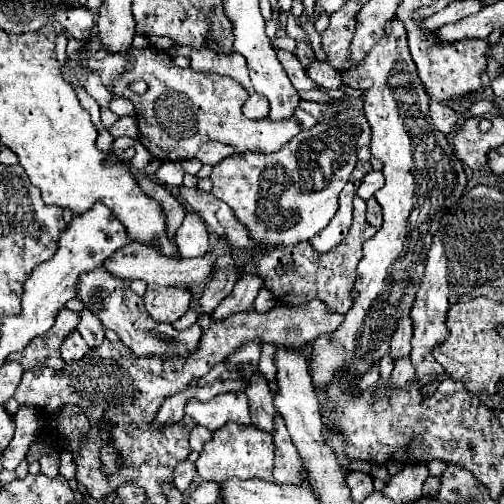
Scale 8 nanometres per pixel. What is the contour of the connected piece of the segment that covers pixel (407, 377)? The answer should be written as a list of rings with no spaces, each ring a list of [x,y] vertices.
[[[409,357],[397,359],[389,383],[391,383],[395,389],[403,389],[403,387],[411,387],[413,381],[415,381],[415,369],[413,369]]]

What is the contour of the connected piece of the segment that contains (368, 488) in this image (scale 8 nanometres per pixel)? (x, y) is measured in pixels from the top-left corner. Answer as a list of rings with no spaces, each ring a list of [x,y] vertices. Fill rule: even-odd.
[[[351,471],[345,477],[345,483],[351,491],[351,499],[355,503],[361,503],[365,497],[369,497],[375,487],[373,487],[373,477],[369,473],[361,473],[361,471]]]

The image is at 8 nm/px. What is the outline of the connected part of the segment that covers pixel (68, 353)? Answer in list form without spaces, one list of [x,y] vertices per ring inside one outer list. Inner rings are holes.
[[[75,331],[75,333],[69,335],[69,337],[65,339],[65,343],[61,345],[61,357],[63,357],[65,363],[73,363],[73,361],[83,359],[83,355],[87,355],[89,349],[91,349],[91,347],[89,347],[89,345],[83,341],[83,337]]]

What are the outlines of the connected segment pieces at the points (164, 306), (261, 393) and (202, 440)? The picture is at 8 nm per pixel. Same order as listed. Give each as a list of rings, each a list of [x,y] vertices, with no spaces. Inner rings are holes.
[[[147,285],[145,309],[157,321],[177,321],[189,309],[191,293],[183,287]]]
[[[257,371],[251,377],[249,387],[245,389],[245,395],[251,405],[251,423],[267,433],[273,433],[273,415],[275,415],[275,405],[273,405],[273,393],[267,385],[267,379]]]
[[[195,425],[191,435],[189,435],[189,443],[191,443],[191,449],[193,451],[201,451],[203,445],[212,439],[212,432],[201,425]]]

